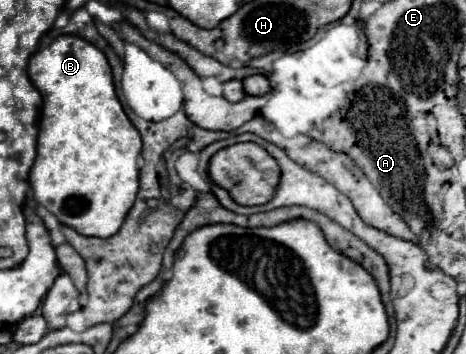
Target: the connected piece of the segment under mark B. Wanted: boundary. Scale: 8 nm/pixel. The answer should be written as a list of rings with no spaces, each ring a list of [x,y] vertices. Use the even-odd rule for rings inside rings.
[[[58,36],[46,50],[40,50],[30,58],[28,76],[44,100],[38,132],[38,156],[28,176],[36,202],[52,212],[60,224],[70,226],[82,236],[114,236],[136,200],[142,140],[116,96],[106,56],[80,36]]]

